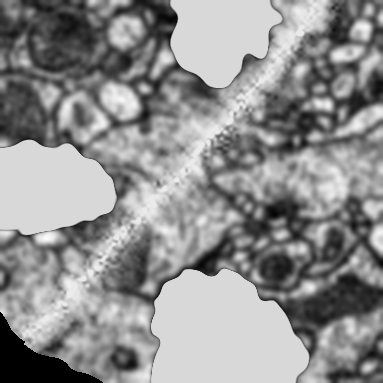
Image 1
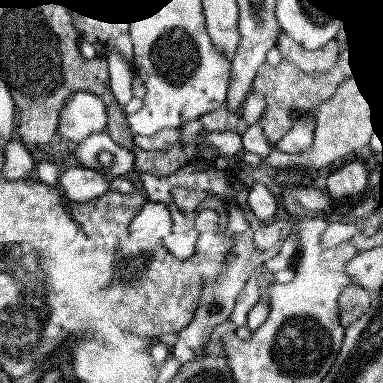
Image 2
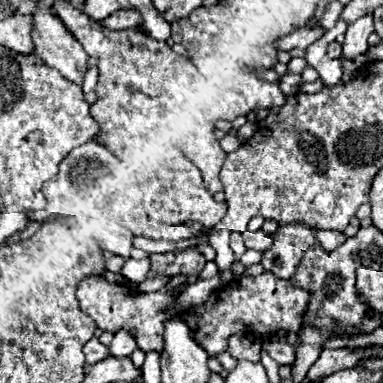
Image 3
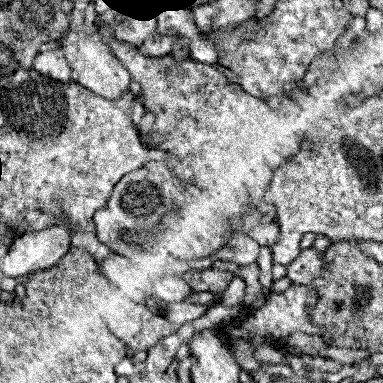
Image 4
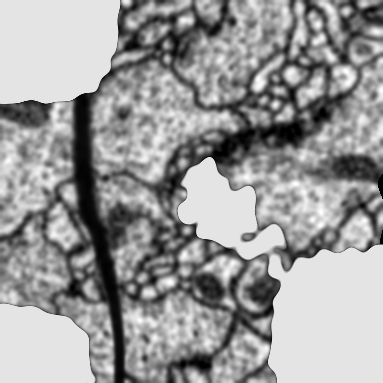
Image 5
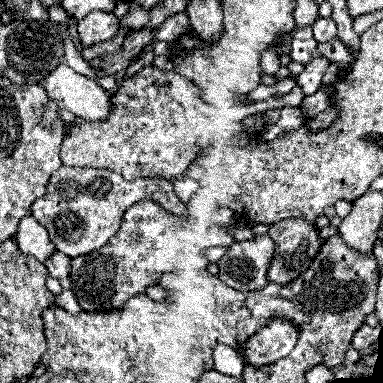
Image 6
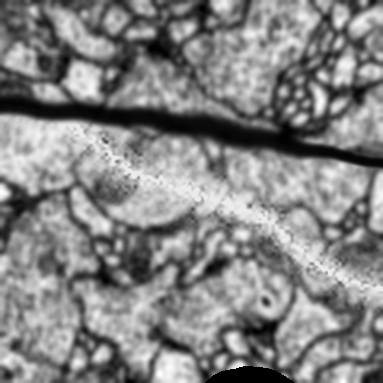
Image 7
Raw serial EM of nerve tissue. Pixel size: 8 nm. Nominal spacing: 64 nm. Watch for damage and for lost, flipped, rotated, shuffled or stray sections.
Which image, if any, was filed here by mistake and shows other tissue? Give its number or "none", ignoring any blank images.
2

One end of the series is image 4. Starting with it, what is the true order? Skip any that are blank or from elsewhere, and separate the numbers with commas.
4, 3, 7, 5, 6, 1

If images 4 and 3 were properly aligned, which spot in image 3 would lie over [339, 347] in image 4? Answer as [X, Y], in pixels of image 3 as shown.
[307, 337]

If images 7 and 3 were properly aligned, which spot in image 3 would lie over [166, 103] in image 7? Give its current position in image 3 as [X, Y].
[156, 84]

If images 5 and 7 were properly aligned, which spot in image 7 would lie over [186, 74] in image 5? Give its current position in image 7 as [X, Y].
[211, 90]

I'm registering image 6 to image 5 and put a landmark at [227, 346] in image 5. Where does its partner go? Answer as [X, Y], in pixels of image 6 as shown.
[261, 325]

